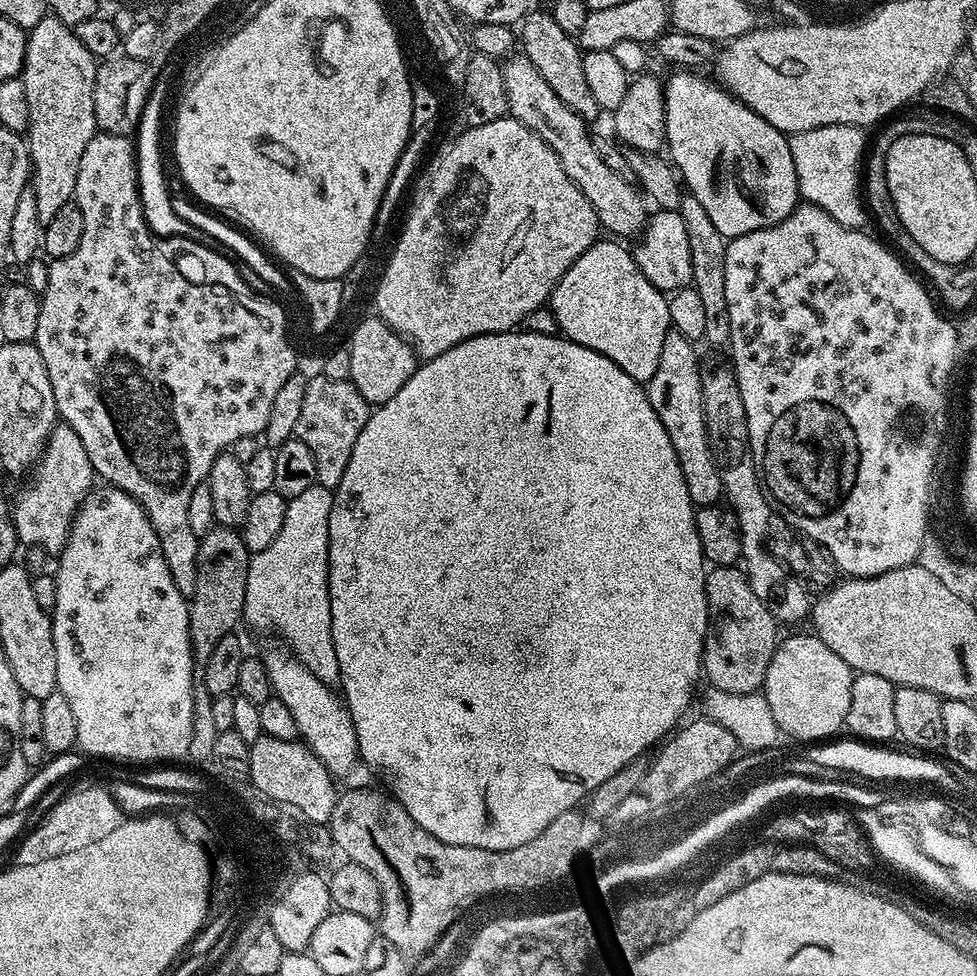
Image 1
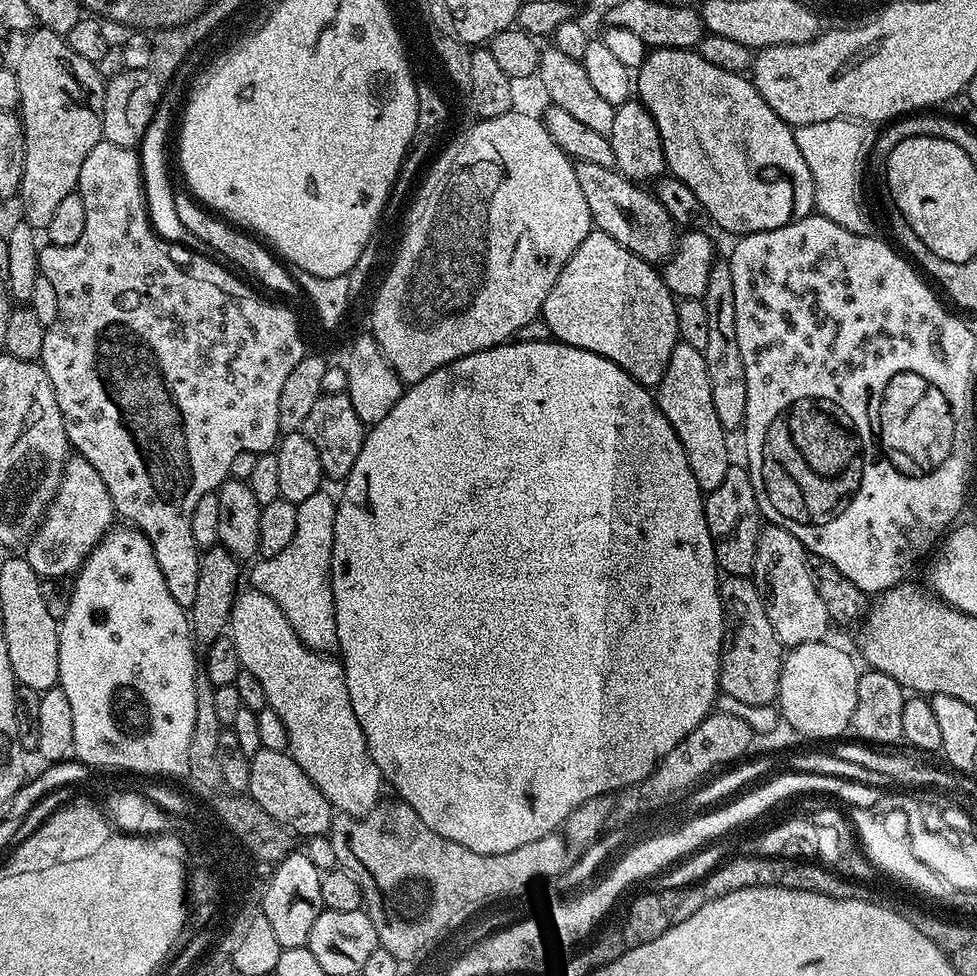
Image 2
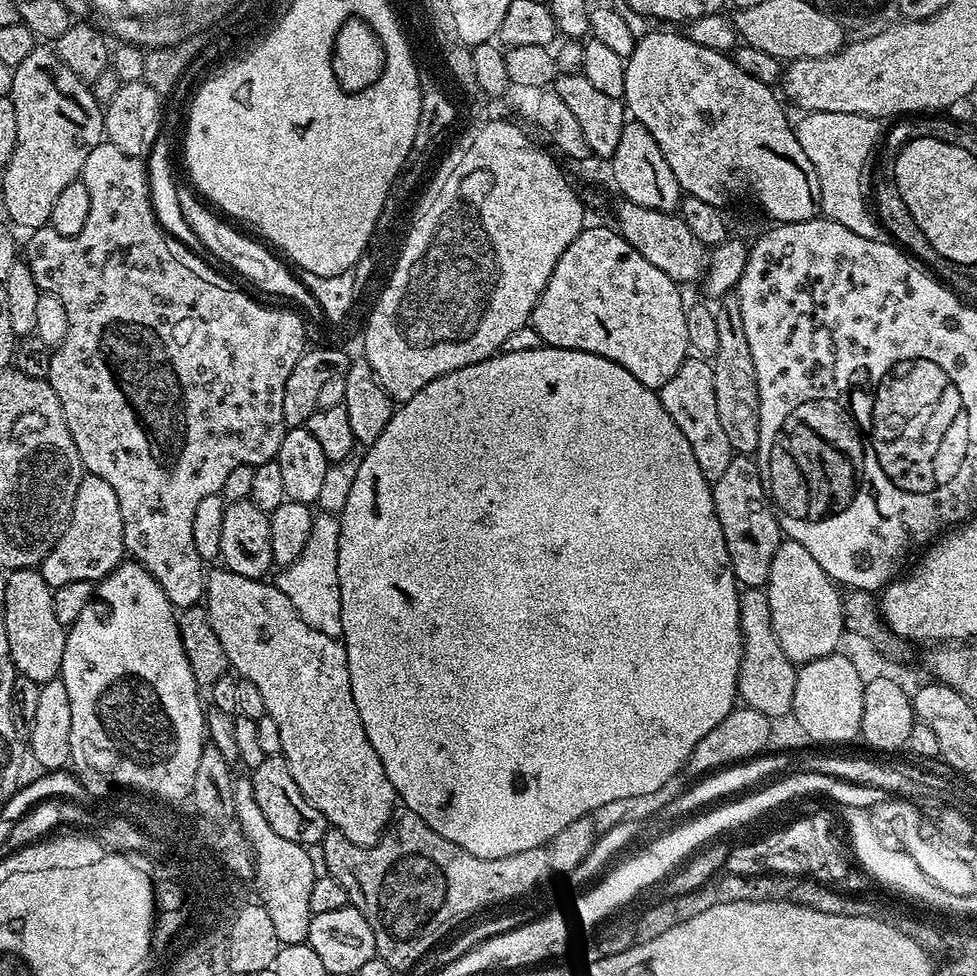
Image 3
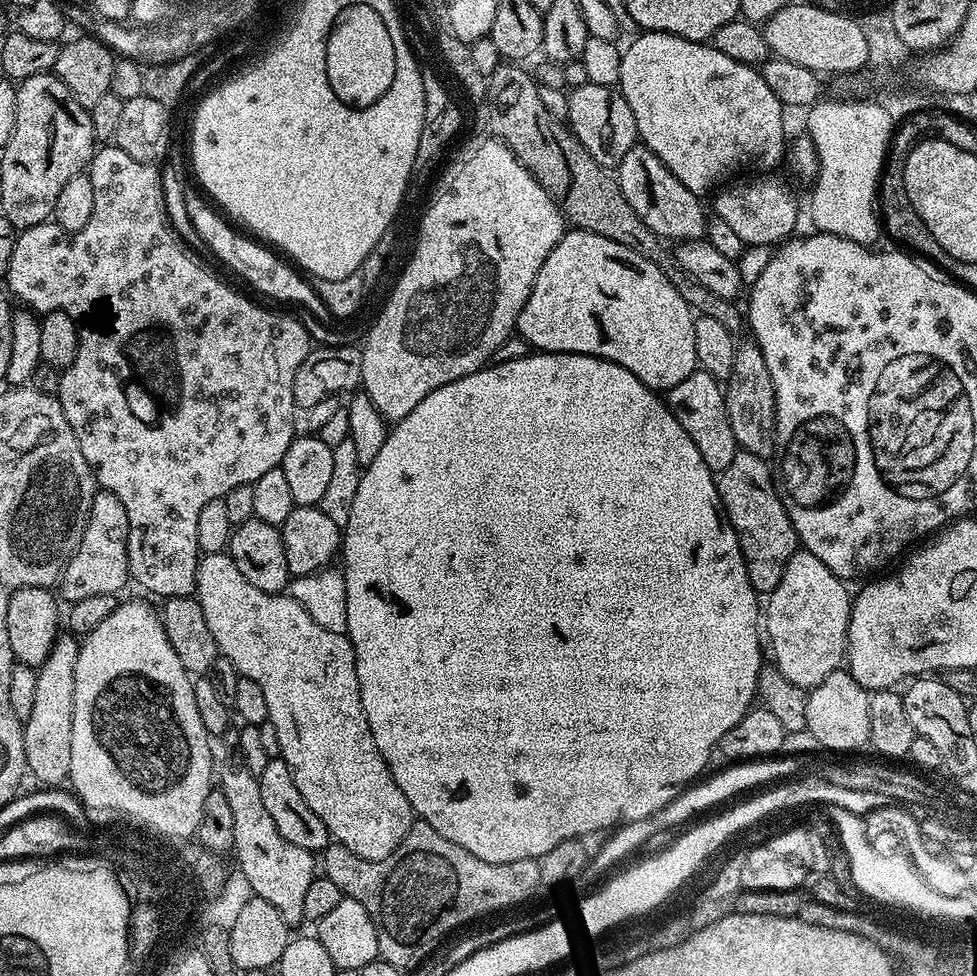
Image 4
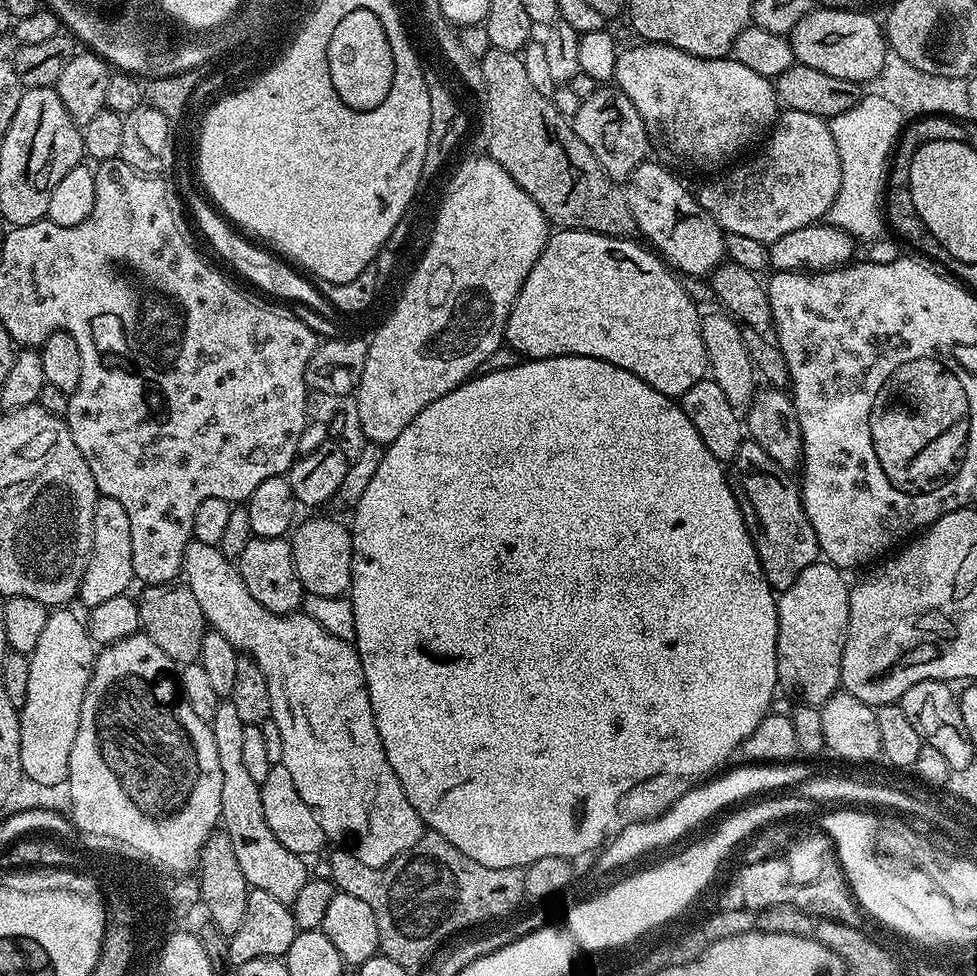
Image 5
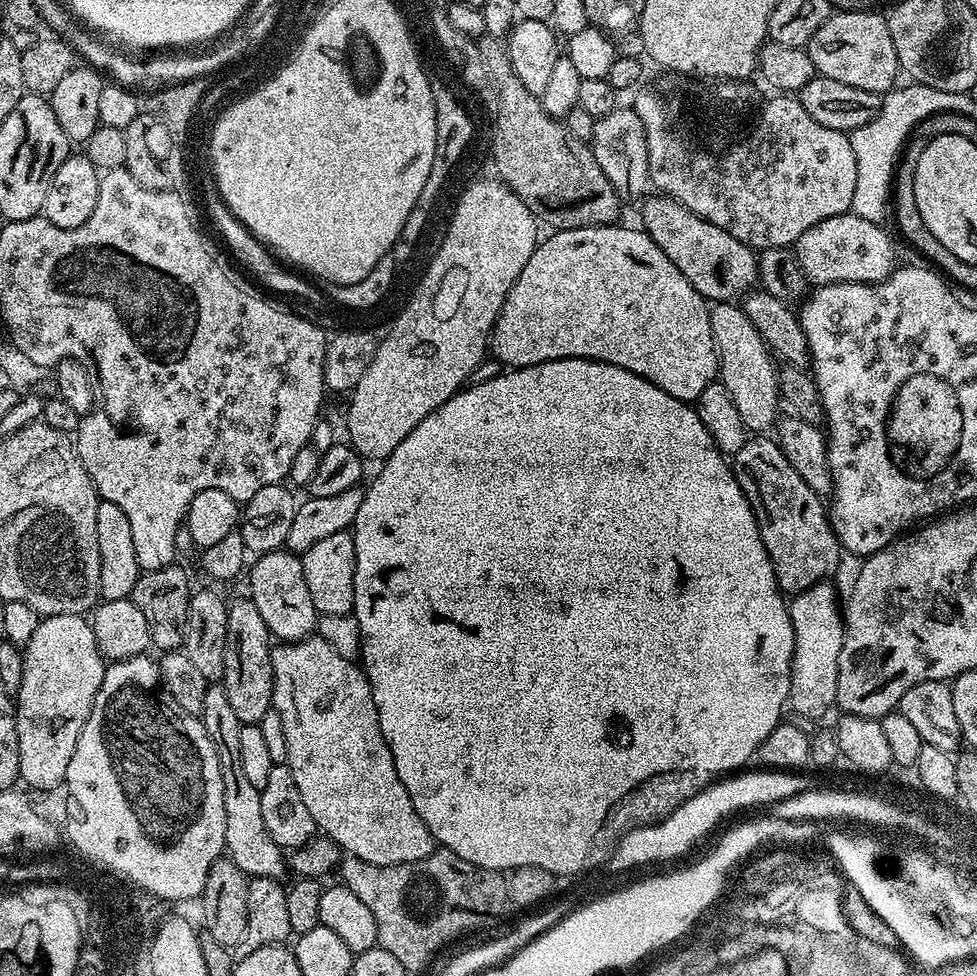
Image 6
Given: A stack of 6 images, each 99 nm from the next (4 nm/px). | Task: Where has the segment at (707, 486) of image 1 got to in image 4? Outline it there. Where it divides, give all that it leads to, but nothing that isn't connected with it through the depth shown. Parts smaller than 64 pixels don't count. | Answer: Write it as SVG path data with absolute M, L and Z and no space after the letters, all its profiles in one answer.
M697 370L690 374L690 378L678 382L678 386L669 388L666 393L668 409L682 422L682 430L690 434L690 442L698 446L698 454L702 454L702 462L714 474L726 470L730 462L734 462L736 453L736 439L734 430L730 430L730 418L726 414L726 402L724 401L724 388L721 381L710 373Z

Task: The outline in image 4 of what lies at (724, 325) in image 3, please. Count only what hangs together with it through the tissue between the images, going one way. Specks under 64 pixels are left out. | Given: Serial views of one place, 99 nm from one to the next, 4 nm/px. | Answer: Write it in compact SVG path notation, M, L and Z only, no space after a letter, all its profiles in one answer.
M741 343L736 349L732 374L726 381L724 401L726 414L730 418L730 430L734 430L737 449L749 452L755 456L771 457L774 452L776 438L776 399L774 398L774 382L770 382L770 370L766 370L766 362L762 358L760 349L755 343Z

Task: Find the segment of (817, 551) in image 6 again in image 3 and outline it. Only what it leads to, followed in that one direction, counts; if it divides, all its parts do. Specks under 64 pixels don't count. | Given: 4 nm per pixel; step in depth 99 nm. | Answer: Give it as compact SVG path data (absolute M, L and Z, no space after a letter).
M748 454L733 455L730 466L712 484L714 510L718 514L718 522L722 526L722 534L726 538L726 550L730 554L730 566L736 575L737 585L744 588L764 588L768 583L770 562L774 558L774 550L778 550L782 539L780 523L772 512L772 505L764 494L764 487L760 481L760 471L756 469L755 459Z

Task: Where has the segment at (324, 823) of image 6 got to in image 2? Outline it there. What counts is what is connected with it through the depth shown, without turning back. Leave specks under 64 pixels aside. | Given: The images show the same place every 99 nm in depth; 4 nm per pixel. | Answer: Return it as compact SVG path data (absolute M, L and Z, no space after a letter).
M255 590L241 591L232 606L230 635L243 671L258 678L266 690L268 707L282 718L288 735L288 752L337 813L365 816L381 803L382 777L354 718L344 665L331 655L307 648L294 634L294 626L278 610L274 598Z

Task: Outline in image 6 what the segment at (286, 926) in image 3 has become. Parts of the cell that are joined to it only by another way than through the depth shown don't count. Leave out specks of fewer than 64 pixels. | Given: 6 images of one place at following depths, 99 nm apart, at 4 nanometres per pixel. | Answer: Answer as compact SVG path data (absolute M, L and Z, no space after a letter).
M209 683L200 721L204 723L210 742L214 742L214 750L218 754L218 766L222 774L222 806L226 810L226 838L224 851L227 859L238 866L248 877L265 876L271 880L280 880L286 870L286 852L270 838L270 830L266 830L266 822L262 822L262 802L260 789L246 779L242 770L242 762L238 762L238 734L241 722L230 707L230 698L226 698L223 683Z

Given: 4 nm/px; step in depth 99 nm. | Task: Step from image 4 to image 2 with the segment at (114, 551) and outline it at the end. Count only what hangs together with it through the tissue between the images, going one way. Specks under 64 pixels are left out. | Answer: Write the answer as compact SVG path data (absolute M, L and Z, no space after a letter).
M79 454L69 455L56 496L43 522L36 527L36 533L26 545L26 558L41 578L71 577L79 572L84 559L104 540L104 535L112 531L116 519L116 508L112 505L110 490L106 490L106 482L102 482L98 470L94 470L94 466L90 466L90 462L86 462L86 458L82 458Z

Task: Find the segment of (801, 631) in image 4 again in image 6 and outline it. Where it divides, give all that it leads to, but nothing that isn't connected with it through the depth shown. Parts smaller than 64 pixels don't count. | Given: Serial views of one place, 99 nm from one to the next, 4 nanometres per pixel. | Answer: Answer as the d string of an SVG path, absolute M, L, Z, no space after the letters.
M821 582L797 592L788 605L796 639L788 704L801 716L801 721L820 720L828 711L836 708L838 658L842 654L844 641L844 617L841 601L836 601L836 592L830 585Z

